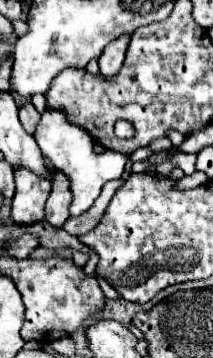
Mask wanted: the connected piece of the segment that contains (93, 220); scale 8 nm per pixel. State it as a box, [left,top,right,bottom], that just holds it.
[62,179,122,237]

